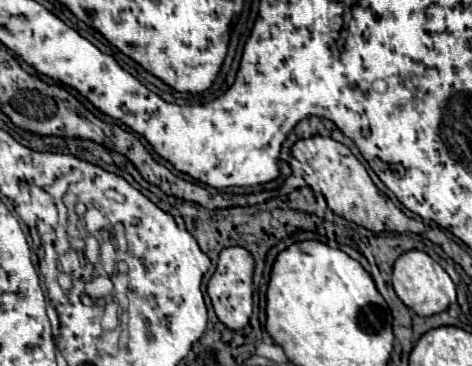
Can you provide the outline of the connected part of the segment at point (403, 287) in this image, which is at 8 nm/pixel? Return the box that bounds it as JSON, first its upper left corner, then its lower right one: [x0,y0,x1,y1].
[392,250,456,316]

